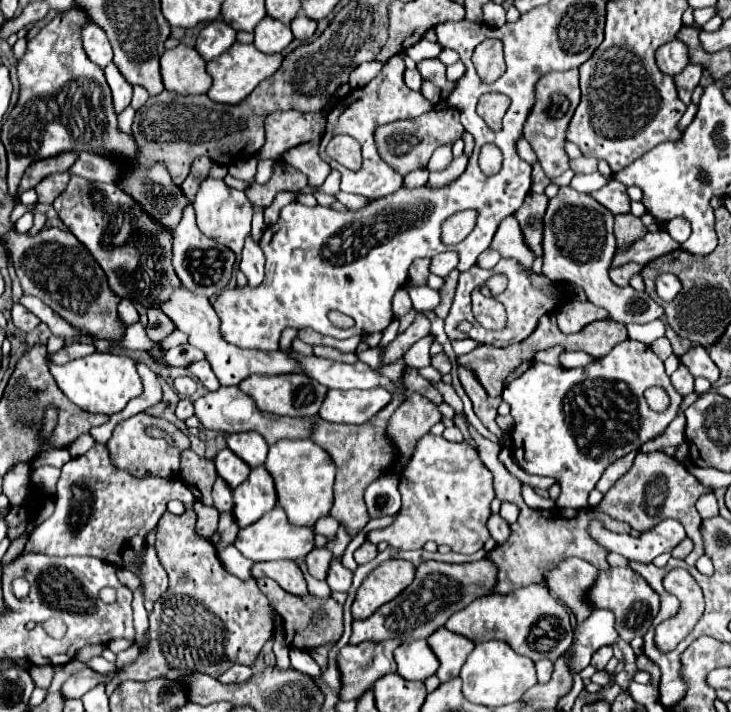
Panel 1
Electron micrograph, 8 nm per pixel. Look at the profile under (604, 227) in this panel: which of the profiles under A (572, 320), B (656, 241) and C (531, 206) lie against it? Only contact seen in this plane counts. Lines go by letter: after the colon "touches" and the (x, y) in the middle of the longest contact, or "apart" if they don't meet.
A: touches (599, 306)
B: touches (612, 256)
C: touches (542, 227)

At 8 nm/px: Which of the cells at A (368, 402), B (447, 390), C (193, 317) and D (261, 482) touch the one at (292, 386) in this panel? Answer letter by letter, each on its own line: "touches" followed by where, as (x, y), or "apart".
A: touches (323, 401)
B: apart
C: touches (269, 374)
D: apart

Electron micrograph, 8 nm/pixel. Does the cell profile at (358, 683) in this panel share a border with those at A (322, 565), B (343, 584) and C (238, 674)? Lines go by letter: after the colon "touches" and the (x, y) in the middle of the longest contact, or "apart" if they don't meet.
A: apart
B: apart
C: apart

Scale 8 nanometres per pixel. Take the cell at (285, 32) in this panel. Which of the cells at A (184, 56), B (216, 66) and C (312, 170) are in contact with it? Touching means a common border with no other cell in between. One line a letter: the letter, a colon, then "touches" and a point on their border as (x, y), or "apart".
A: apart
B: touches (264, 51)
C: apart

